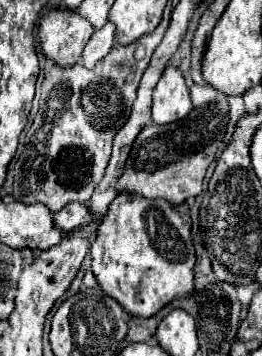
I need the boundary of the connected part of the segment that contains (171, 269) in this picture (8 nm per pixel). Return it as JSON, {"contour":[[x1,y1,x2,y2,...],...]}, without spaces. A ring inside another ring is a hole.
{"contour":[[122,192,112,200,90,254,92,272,100,288,132,316,154,316,174,298,194,290,196,254,186,204,172,206,162,198,148,200,132,192]]}

